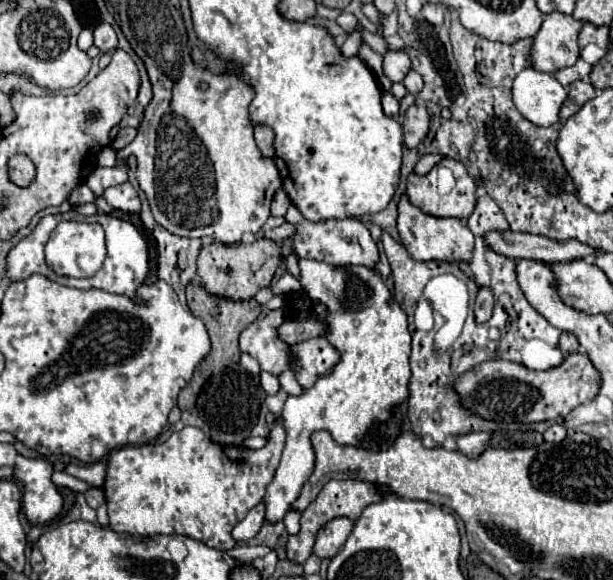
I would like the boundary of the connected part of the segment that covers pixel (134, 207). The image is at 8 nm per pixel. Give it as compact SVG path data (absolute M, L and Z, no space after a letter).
M124 182L120 186L112 186L104 192L106 202L114 208L114 210L122 210L122 212L130 212L130 214L140 214L140 198L136 188L130 182Z

